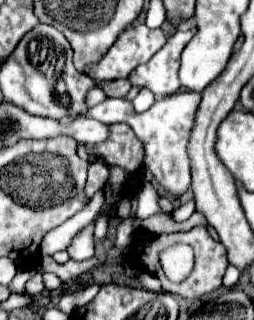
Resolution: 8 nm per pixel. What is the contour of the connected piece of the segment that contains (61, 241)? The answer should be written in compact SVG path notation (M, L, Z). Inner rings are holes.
M96 192L94 198L84 206L84 210L76 212L72 218L68 218L64 224L60 224L58 228L50 230L42 242L40 242L40 254L54 254L60 250L66 250L72 242L72 238L94 220L96 212L100 210L100 206L104 204L104 196L102 192Z

